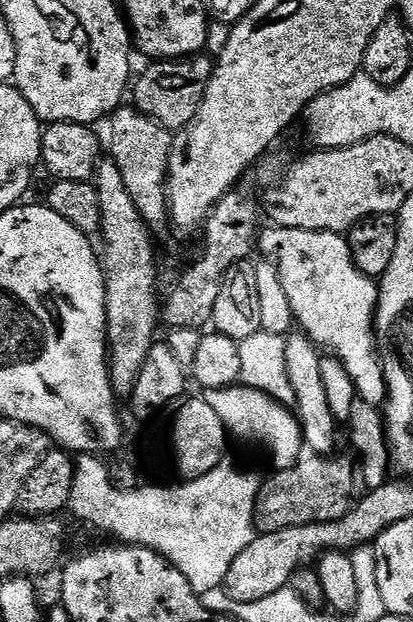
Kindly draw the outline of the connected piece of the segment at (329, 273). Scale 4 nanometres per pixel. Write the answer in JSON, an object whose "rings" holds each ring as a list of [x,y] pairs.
{"rings":[[[268,227],[260,229],[255,248],[265,255],[262,257],[266,261],[277,267],[279,282],[283,284],[283,291],[291,302],[296,327],[318,349],[335,357],[352,378],[360,399],[374,406],[384,405],[385,371],[375,351],[373,331],[378,285],[363,275],[359,266],[355,266],[349,241],[342,233]]]}

